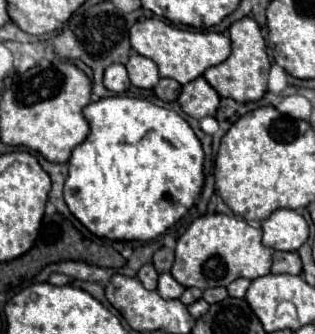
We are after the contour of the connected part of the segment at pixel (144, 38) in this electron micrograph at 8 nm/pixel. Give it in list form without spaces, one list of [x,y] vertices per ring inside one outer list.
[[[158,18],[138,20],[130,28],[130,44],[138,54],[156,62],[160,70],[160,78],[172,78],[180,84],[192,82],[194,78],[202,76],[210,66],[216,66],[230,56],[230,38],[226,34],[180,30]]]

